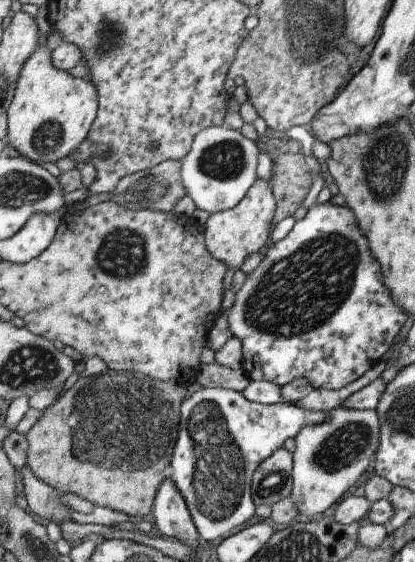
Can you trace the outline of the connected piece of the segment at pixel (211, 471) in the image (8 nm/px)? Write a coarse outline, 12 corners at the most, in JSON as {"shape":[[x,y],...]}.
{"shape":[[203,387],[167,475],[198,536],[254,516],[257,465],[326,412]]}

